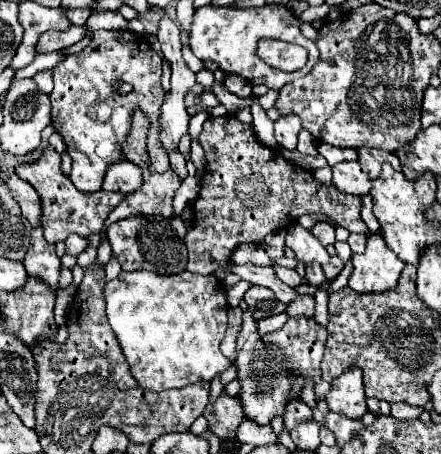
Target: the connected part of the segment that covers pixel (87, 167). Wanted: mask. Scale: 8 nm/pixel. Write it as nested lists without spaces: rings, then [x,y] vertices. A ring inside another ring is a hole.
[[[97,30],[85,50],[79,54],[69,54],[53,68],[53,126],[67,144],[67,154],[73,162],[69,178],[79,192],[97,192],[109,164],[123,158],[121,142],[131,128],[135,108],[141,108],[151,118],[147,148],[153,172],[165,172],[169,168],[169,156],[165,148],[161,148],[159,140],[159,112],[161,100],[165,98],[165,90],[161,88],[161,72],[161,58],[141,34],[131,30]],[[115,80],[131,84],[133,90],[129,94],[117,94],[113,86]]]

